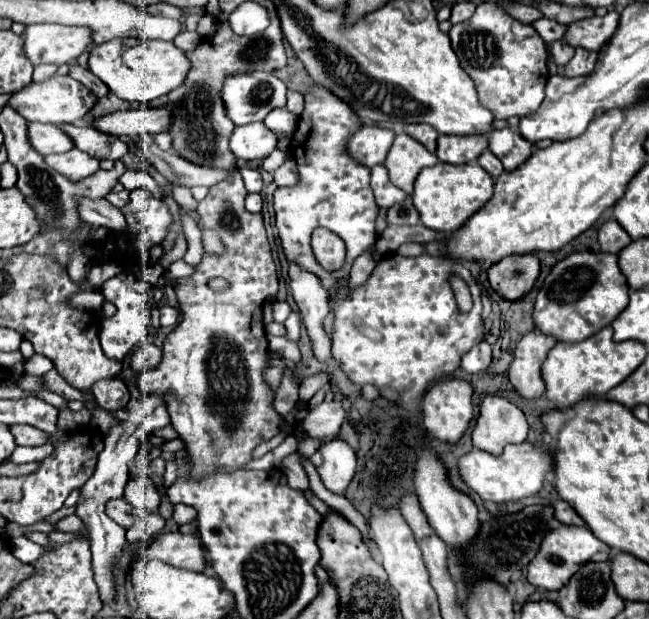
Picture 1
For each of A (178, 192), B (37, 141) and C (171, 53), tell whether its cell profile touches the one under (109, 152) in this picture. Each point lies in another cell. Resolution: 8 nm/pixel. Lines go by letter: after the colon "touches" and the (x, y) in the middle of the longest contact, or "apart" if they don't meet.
A: apart
B: touches (66, 135)
C: apart

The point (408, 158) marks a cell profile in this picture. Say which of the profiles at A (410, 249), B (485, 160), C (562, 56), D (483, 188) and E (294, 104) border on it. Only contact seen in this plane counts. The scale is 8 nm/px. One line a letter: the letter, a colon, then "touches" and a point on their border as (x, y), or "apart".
A: apart
B: apart
C: apart
D: touches (419, 173)
E: apart

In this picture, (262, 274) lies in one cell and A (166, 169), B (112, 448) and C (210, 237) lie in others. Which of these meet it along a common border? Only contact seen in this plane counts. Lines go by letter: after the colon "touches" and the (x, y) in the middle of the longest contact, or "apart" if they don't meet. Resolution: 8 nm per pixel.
A: touches (221, 181)
B: touches (163, 404)
C: touches (220, 239)

